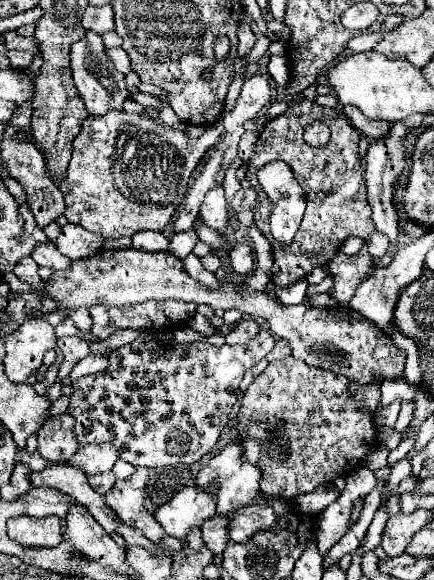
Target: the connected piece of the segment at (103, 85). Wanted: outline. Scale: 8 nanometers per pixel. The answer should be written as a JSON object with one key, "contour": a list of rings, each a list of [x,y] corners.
{"contour":[[[87,32],[79,42],[71,44],[71,70],[73,70],[73,80],[75,86],[85,102],[85,108],[89,114],[93,116],[103,116],[109,110],[121,110],[123,100],[129,96],[127,86],[123,82],[123,74],[115,70],[115,66],[111,64],[111,60],[107,60],[105,54],[105,46],[99,34],[95,32]]]}

